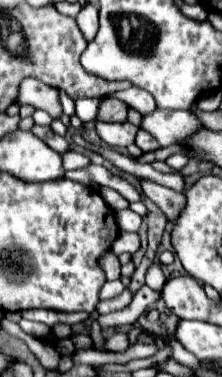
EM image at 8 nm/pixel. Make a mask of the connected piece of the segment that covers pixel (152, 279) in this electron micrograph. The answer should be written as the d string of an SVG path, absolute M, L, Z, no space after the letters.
M154 262L146 272L146 286L154 288L154 290L160 290L164 284L166 284L166 276L160 268L160 262Z

